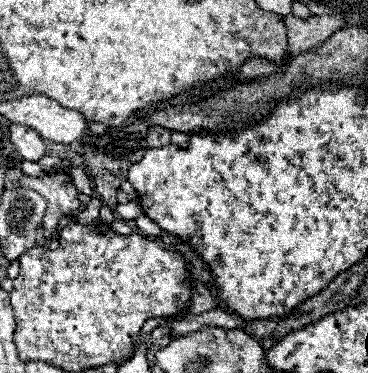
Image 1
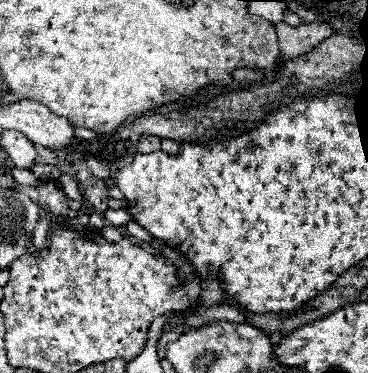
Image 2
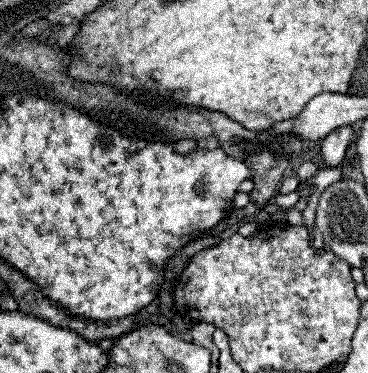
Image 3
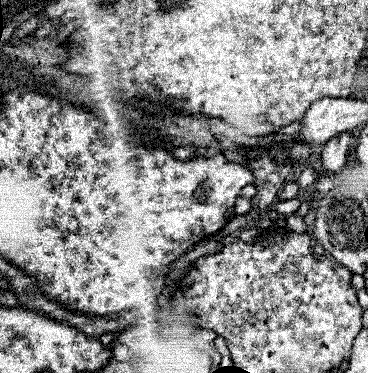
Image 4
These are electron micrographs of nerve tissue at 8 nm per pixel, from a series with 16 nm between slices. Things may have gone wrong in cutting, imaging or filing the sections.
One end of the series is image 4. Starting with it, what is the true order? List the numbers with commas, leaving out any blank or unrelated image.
4, 3, 2, 1

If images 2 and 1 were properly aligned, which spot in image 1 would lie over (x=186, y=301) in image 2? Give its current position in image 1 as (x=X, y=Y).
(x=176, y=307)

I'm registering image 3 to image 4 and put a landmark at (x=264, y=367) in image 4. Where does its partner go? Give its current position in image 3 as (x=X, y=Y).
(x=263, y=362)

